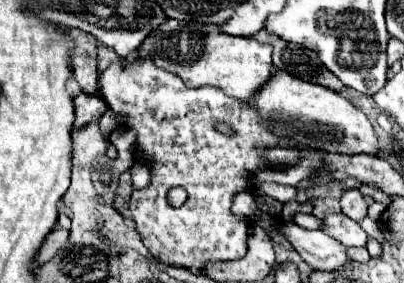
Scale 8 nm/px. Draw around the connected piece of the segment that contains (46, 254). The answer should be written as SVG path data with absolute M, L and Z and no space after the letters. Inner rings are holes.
M53 230L43 240L43 246L39 248L39 254L35 256L35 264L45 264L47 260L51 260L57 254L57 250L61 250L67 244L67 236L69 236L67 230Z

